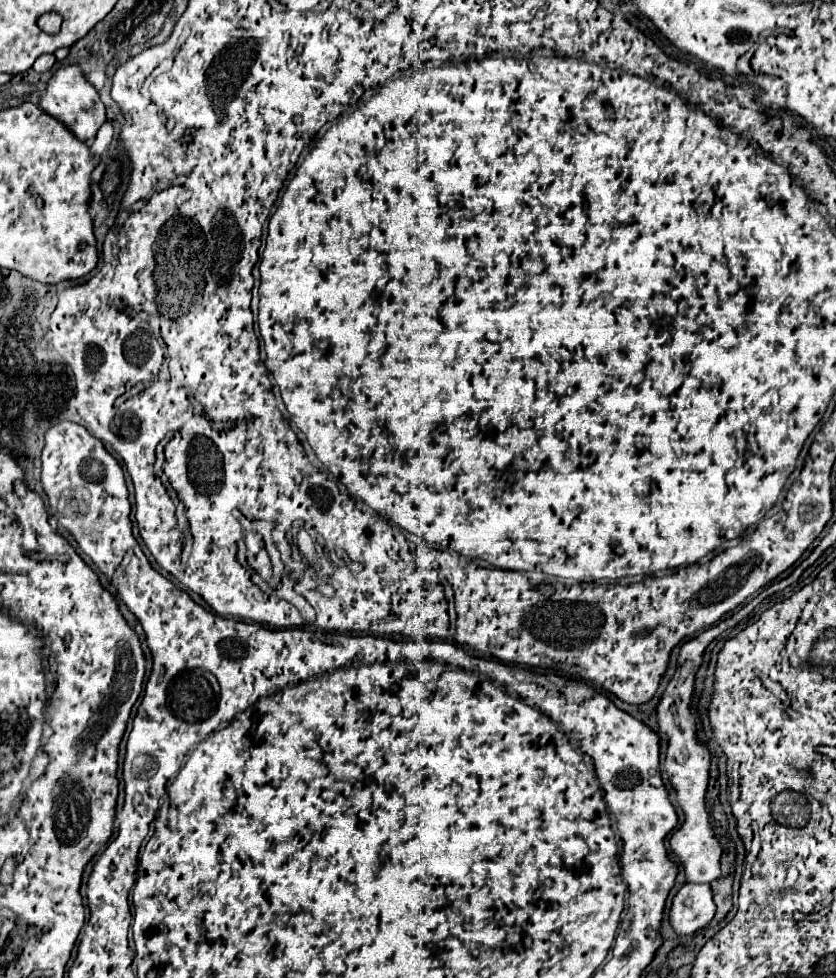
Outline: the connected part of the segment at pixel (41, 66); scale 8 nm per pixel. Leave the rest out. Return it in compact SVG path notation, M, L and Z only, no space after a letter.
M42 54L36 62L34 62L34 70L36 72L48 72L56 62L56 56L54 54Z

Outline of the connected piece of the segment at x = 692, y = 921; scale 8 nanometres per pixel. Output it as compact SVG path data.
M686 884L672 900L670 924L676 934L694 934L714 918L716 906L712 902L710 884Z

